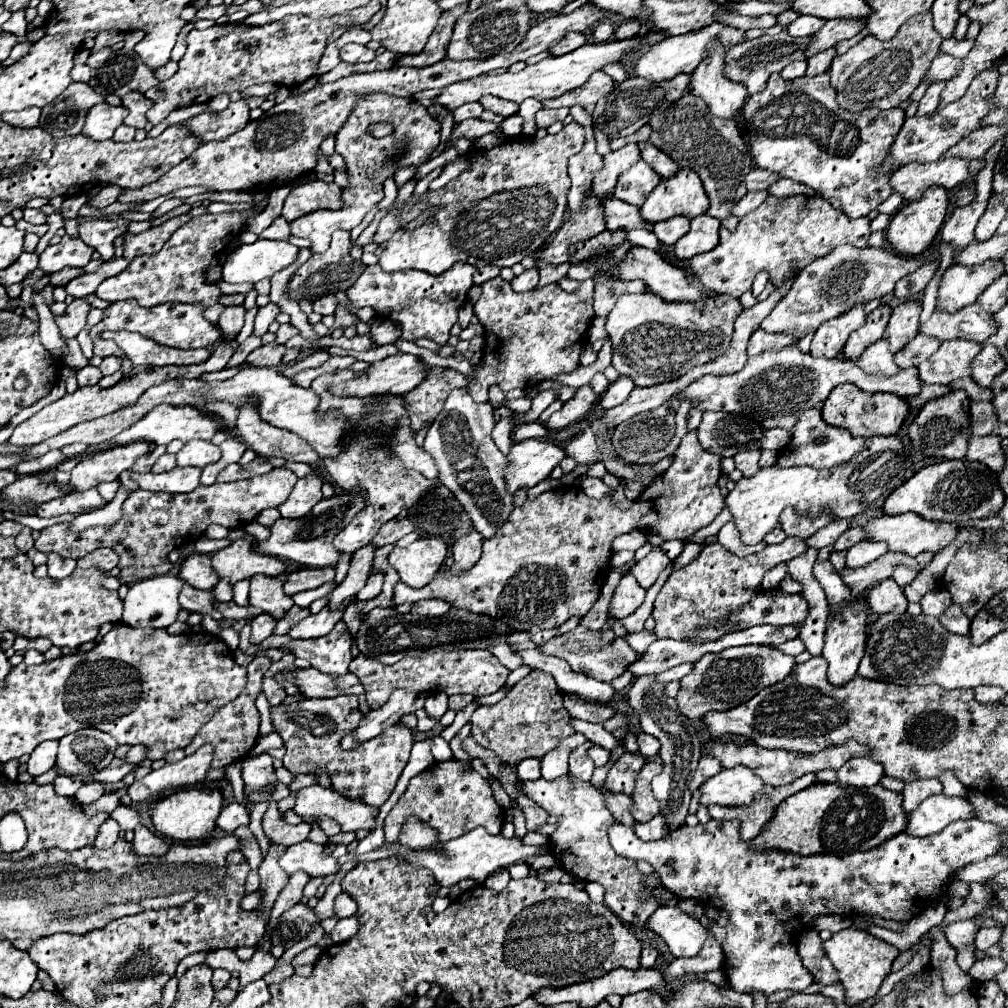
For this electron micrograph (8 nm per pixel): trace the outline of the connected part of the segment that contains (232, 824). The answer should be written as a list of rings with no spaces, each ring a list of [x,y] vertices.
[[[238,802],[228,804],[228,806],[220,812],[220,816],[218,816],[218,820],[216,820],[218,828],[224,830],[224,832],[234,832],[238,826],[248,826],[248,822],[250,822],[248,810],[246,810],[242,804],[238,804]]]

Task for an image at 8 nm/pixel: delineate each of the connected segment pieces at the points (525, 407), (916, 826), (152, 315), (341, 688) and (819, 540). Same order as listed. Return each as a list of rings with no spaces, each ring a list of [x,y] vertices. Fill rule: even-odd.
[[[527,397],[506,401],[504,406],[511,409],[514,413],[526,413],[531,407],[531,400]]]
[[[930,796],[914,812],[908,814],[906,834],[932,836],[942,832],[954,820],[974,818],[974,806],[966,798],[954,796]]]
[[[114,302],[110,308],[104,310],[104,320],[100,324],[96,324],[90,330],[90,336],[94,340],[94,354],[96,356],[122,356],[122,350],[110,342],[100,338],[100,334],[104,330],[130,330],[130,332],[138,332],[150,340],[158,340],[158,344],[164,346],[172,346],[172,348],[182,348],[182,350],[192,350],[192,348],[208,348],[216,342],[220,342],[224,336],[220,332],[218,326],[210,324],[204,316],[202,316],[204,308],[202,306],[192,306],[192,304],[160,304],[154,308],[140,308],[136,306],[136,302]]]
[[[302,668],[302,670],[294,670],[294,678],[296,678],[294,684],[302,690],[306,698],[334,698],[340,694],[354,694],[354,696],[364,694],[360,680],[350,672],[340,678],[332,678],[318,672],[316,668]]]
[[[836,520],[834,524],[828,524],[826,528],[818,530],[814,536],[806,538],[808,546],[812,548],[824,548],[828,544],[834,544],[834,540],[838,540],[838,536],[848,528],[848,520]]]

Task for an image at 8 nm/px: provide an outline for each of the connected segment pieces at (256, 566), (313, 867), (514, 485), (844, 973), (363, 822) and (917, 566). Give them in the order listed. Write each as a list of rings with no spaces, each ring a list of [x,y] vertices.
[[[236,540],[232,546],[212,554],[212,568],[220,578],[228,578],[230,584],[236,584],[244,578],[256,574],[280,576],[286,572],[286,566],[276,556],[262,556],[254,552],[254,544],[248,540]]]
[[[308,840],[290,846],[286,854],[280,858],[280,866],[288,874],[292,874],[294,870],[306,870],[312,878],[340,872],[338,860],[330,854],[324,854],[324,846],[312,844]]]
[[[522,440],[514,442],[508,452],[510,466],[506,468],[506,492],[514,494],[520,488],[532,488],[560,464],[564,448],[548,440]]]
[[[846,928],[842,932],[832,934],[832,938],[824,942],[824,948],[826,948],[828,958],[832,960],[834,968],[840,974],[842,986],[846,988],[846,1004],[848,1006],[854,1006],[854,1004],[860,1004],[860,1002],[872,998],[878,992],[884,978],[890,974],[892,962],[900,954],[898,948],[894,948],[858,928]]]
[[[302,788],[294,812],[302,818],[328,816],[336,820],[342,832],[356,832],[360,828],[374,830],[378,808],[368,806],[362,800],[350,800],[338,794],[334,788]]]
[[[886,552],[884,556],[880,556],[878,560],[872,560],[870,564],[862,566],[862,568],[842,568],[836,570],[844,584],[850,590],[850,596],[860,596],[862,592],[868,592],[870,588],[878,586],[884,580],[890,580],[894,574],[896,566],[906,566],[910,570],[922,570],[930,564],[930,560],[934,557],[934,553],[924,552],[918,556],[906,556],[904,552]]]

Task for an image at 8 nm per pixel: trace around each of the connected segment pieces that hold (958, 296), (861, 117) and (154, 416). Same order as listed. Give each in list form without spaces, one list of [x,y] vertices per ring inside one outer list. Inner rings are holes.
[[[988,260],[980,266],[952,264],[940,276],[936,310],[958,312],[960,308],[976,302],[976,298],[1002,274],[1004,264],[1000,260]]]
[[[828,72],[818,74],[816,78],[802,76],[796,80],[784,80],[780,74],[774,74],[770,76],[766,90],[750,96],[742,110],[748,122],[750,154],[758,168],[772,170],[778,172],[782,178],[790,178],[800,184],[806,184],[812,190],[820,192],[824,198],[832,198],[832,196],[838,198],[848,218],[866,216],[892,194],[888,182],[890,174],[884,174],[880,170],[880,164],[886,158],[886,152],[894,142],[896,134],[900,132],[900,126],[904,124],[904,110],[892,108],[888,112],[884,110],[884,114],[878,108],[870,108],[860,114],[842,110],[836,104],[836,90],[830,86]],[[818,124],[828,126],[828,130],[818,130]]]
[[[160,404],[156,406],[150,414],[146,414],[140,422],[136,422],[132,428],[120,432],[118,436],[114,436],[112,440],[100,444],[100,446],[92,446],[88,448],[88,452],[94,452],[94,450],[102,450],[102,448],[108,448],[108,446],[114,446],[114,444],[128,444],[128,442],[134,442],[134,440],[146,440],[146,442],[154,442],[154,444],[170,444],[172,440],[182,440],[182,442],[188,442],[188,440],[194,440],[194,438],[200,438],[200,440],[212,440],[212,436],[220,430],[220,424],[202,414],[202,412],[196,412],[196,408],[190,408],[188,404],[184,406],[172,406],[172,404]]]

